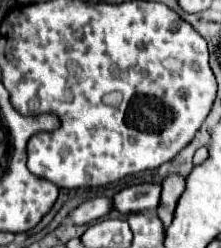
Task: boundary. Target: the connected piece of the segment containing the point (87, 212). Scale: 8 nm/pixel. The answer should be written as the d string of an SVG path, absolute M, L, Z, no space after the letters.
M92 198L84 204L80 204L76 210L70 212L70 218L74 220L74 224L90 224L90 222L96 222L100 218L104 218L106 214L112 212L112 200L110 198Z

